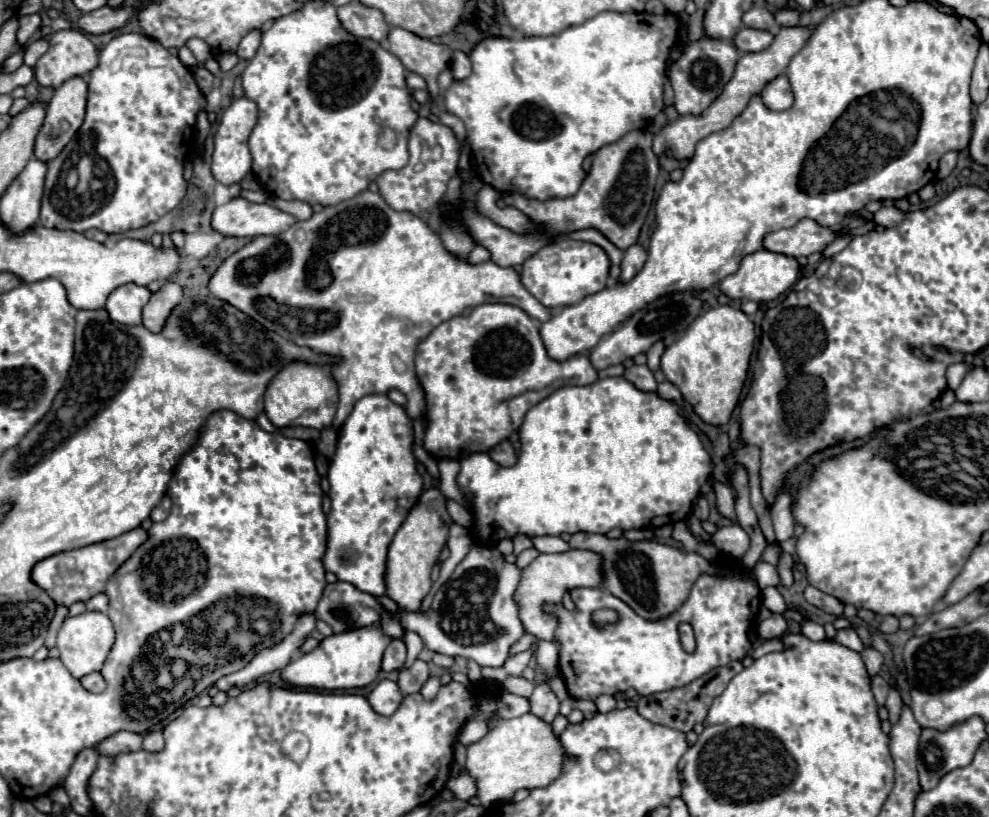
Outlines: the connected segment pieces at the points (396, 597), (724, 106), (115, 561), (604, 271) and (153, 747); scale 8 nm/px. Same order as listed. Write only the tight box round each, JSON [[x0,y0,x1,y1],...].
[[384,488,450,612],[652,26,812,160],[32,526,148,606],[520,240,610,308],[142,732,164,752]]

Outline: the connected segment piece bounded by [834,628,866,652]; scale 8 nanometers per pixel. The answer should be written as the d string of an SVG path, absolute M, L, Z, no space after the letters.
M852 628L838 630L838 632L836 632L836 636L834 636L834 640L836 640L838 644L842 644L842 646L850 648L850 650L856 650L856 652L862 652L862 650L866 648L866 646L862 644L860 636L856 634L856 630L852 630Z

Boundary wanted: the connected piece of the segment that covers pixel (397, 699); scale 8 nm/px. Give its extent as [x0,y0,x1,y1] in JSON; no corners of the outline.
[368,680,402,716]

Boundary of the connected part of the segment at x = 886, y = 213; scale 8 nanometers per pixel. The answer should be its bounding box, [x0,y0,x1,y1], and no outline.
[874,204,906,228]

